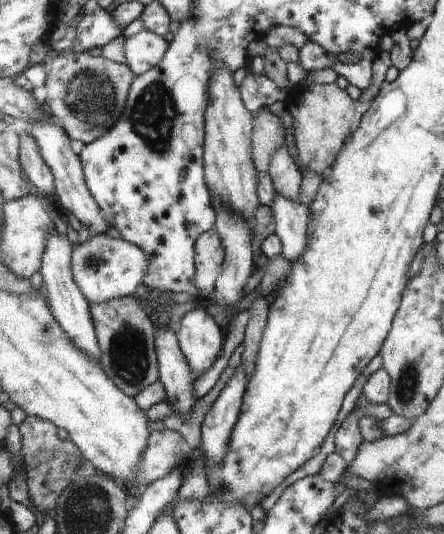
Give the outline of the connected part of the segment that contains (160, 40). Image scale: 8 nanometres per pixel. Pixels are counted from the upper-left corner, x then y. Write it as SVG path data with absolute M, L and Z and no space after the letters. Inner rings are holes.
M144 28L138 34L125 39L125 63L137 77L151 67L156 67L164 57L168 46L169 43L163 37Z

